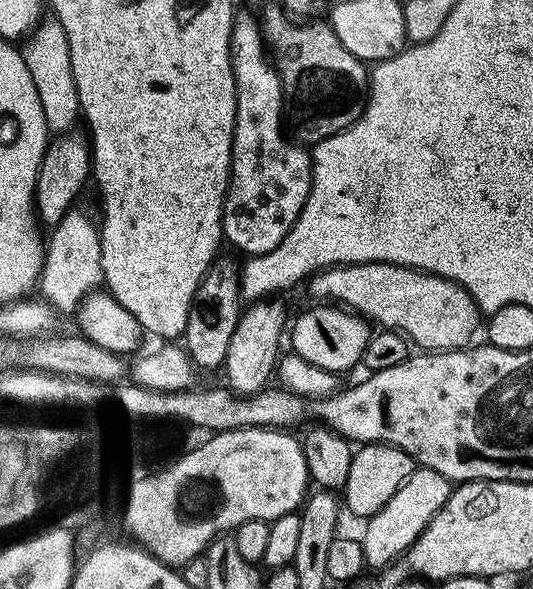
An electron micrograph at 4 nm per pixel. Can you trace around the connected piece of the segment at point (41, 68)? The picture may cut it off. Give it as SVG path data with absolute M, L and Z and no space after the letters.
M58 21L50 22L42 22L22 44L21 50L25 65L29 69L29 77L33 77L33 85L37 85L37 97L41 101L48 128L52 132L59 131L55 133L67 133L74 128L71 126L81 119L79 94L73 77L73 61L65 29Z

